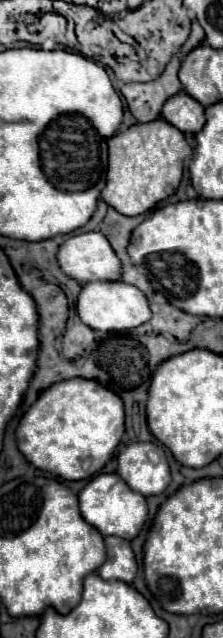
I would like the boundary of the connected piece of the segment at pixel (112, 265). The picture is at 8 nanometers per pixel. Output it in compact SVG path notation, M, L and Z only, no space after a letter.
M100 231L68 237L58 251L62 271L84 283L100 279L120 279L120 259Z

